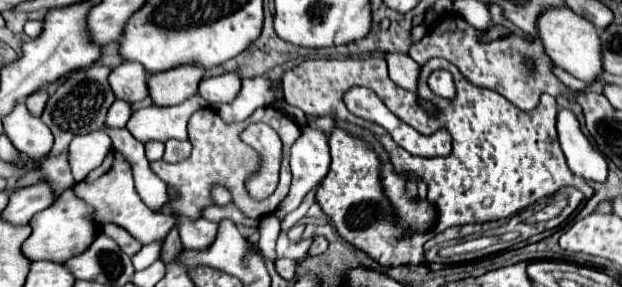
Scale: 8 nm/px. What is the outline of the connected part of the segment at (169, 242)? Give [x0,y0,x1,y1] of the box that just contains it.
[161,222,181,264]

